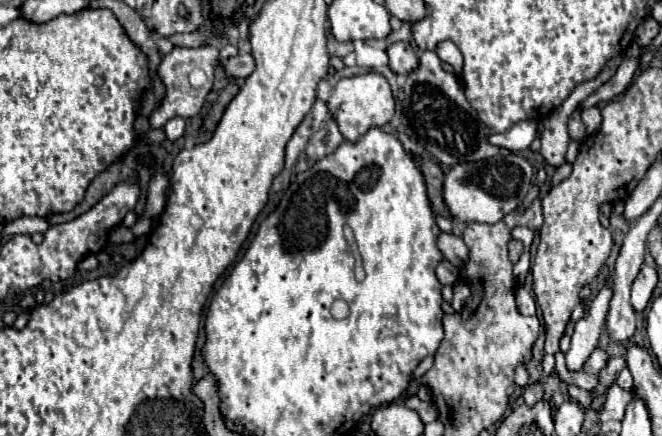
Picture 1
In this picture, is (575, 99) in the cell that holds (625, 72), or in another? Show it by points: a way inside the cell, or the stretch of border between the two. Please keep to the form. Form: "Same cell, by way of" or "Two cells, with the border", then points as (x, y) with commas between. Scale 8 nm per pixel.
Two cells, with the border (581, 105), (582, 101), (585, 101), (591, 94), (594, 94), (605, 82), (608, 82), (615, 75), (625, 56)

